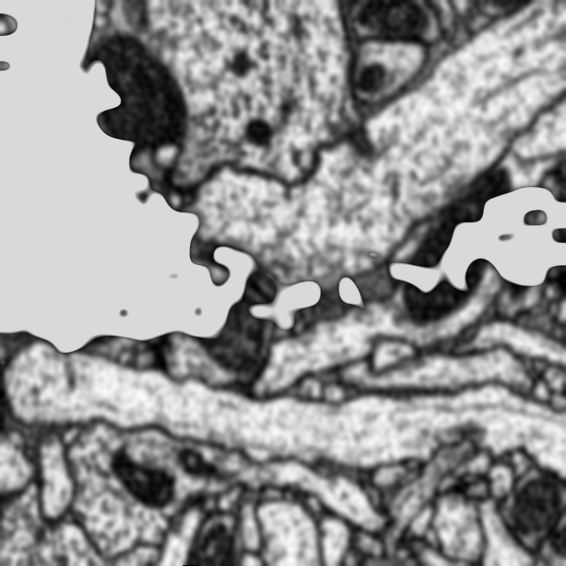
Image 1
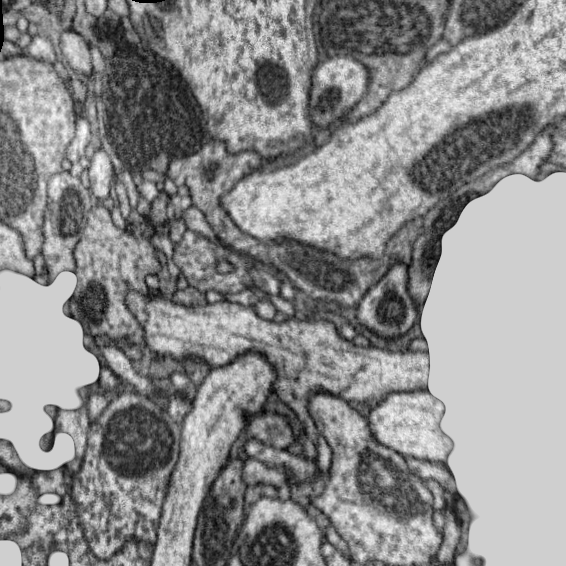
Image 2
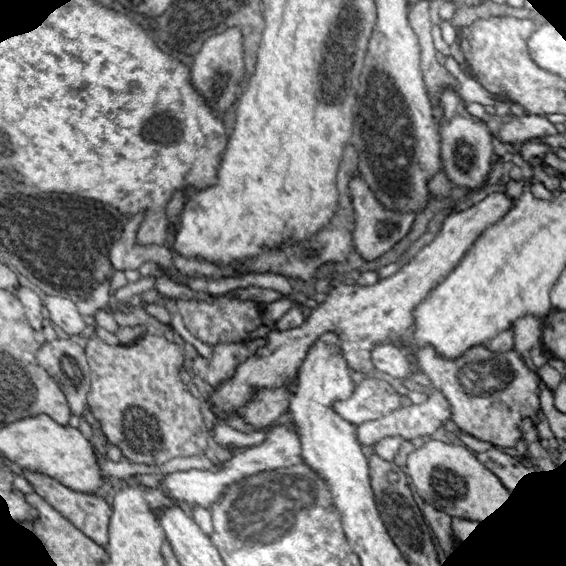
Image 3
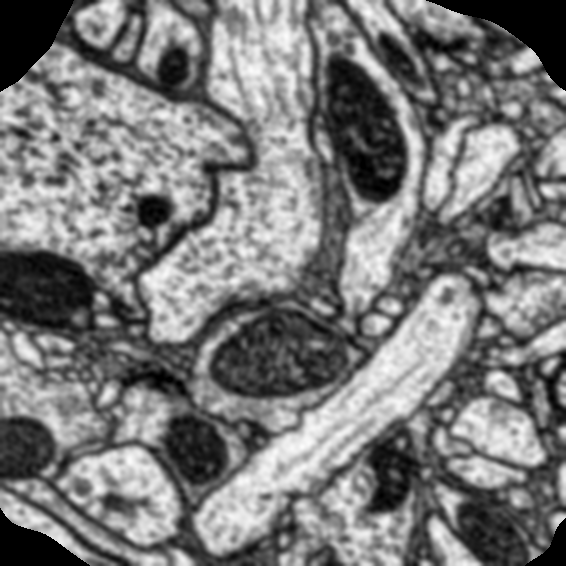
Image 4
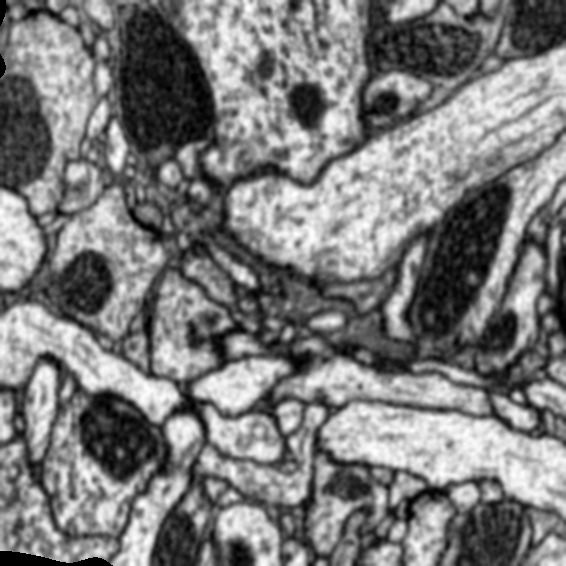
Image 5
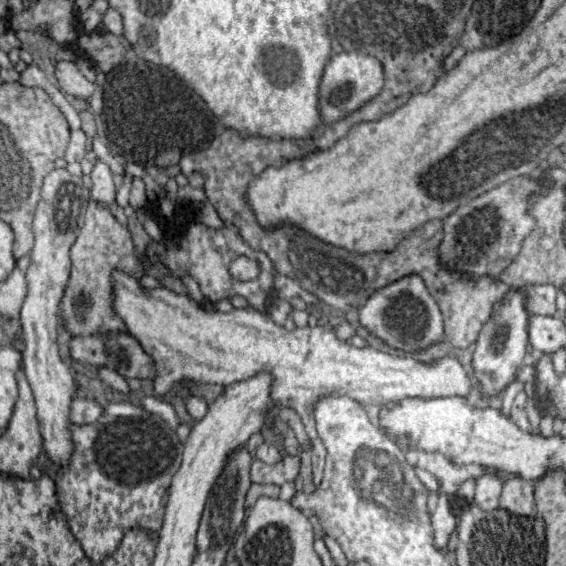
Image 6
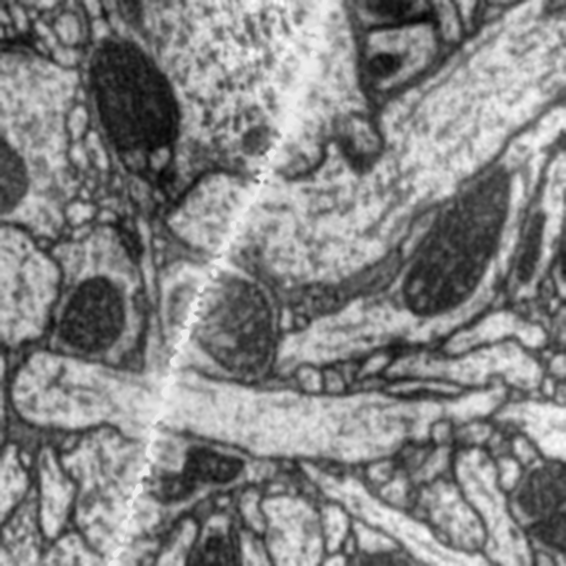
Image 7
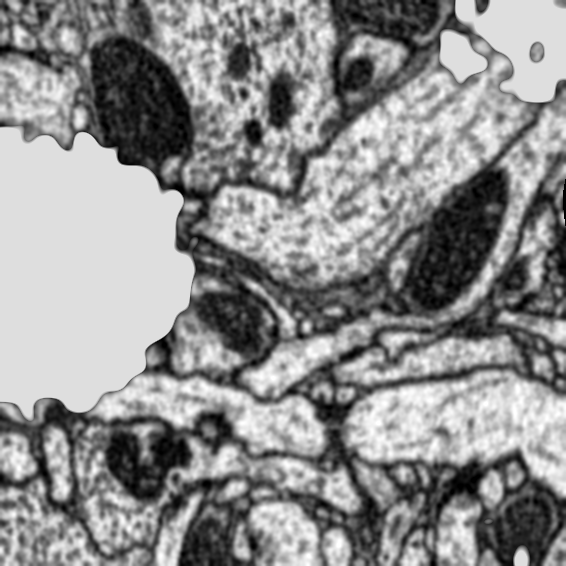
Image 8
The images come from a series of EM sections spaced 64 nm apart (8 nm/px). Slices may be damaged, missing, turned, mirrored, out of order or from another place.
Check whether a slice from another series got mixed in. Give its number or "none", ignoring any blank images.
none

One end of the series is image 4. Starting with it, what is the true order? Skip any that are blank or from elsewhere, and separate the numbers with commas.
4, 7, 1, 8, 5, 3, 2, 6

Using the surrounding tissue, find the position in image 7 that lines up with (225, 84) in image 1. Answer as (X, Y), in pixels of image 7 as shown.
(223, 90)

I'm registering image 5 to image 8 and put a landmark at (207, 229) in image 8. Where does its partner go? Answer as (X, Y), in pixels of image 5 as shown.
(210, 221)

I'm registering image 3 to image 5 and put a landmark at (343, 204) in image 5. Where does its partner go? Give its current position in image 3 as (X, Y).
(259, 184)

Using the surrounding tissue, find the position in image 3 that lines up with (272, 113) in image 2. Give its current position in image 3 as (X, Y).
(173, 147)

